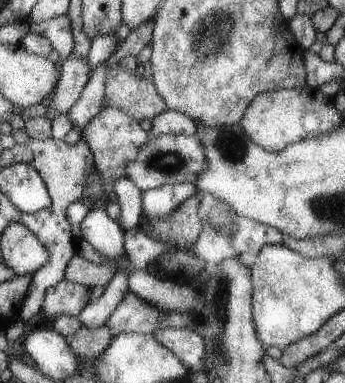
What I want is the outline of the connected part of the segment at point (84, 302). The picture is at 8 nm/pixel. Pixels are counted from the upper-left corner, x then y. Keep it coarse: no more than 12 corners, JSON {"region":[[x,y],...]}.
{"region":[[63,279],[47,289],[41,311],[77,316],[93,287]]}

